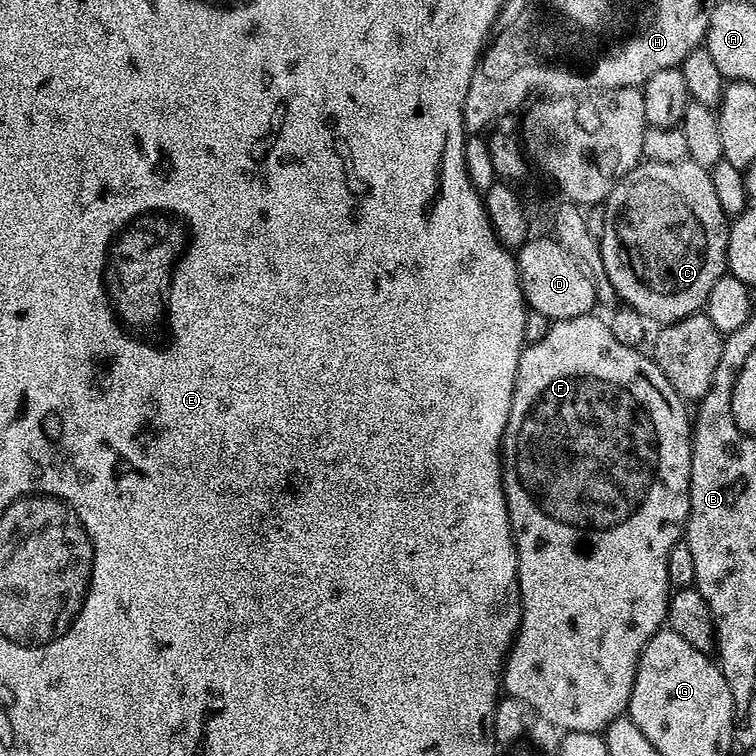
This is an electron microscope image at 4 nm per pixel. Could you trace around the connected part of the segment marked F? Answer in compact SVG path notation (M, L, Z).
M596 314L570 318L569 320L557 320L549 323L548 333L542 338L542 342L528 344L524 351L520 353L518 362L518 374L514 382L514 394L510 402L510 418L506 422L504 431L504 442L502 445L502 475L504 478L504 497L508 507L508 521L512 527L512 541L516 543L516 561L518 562L518 586L520 587L520 628L512 641L512 646L508 650L508 659L504 662L502 673L502 688L507 695L518 698L522 702L527 702L542 714L542 718L554 722L554 726L564 732L598 732L603 733L605 728L610 726L620 716L625 715L630 702L630 694L634 690L634 678L636 677L636 667L641 650L650 642L652 635L661 631L665 627L668 619L668 598L670 595L670 585L666 574L666 558L670 558L670 550L681 543L688 526L688 511L690 510L690 466L692 465L692 424L690 423L690 412L687 412L686 402L666 382L666 374L658 370L655 360L651 355L645 354L640 348L622 346L618 338L614 338L612 329L607 319L599 320Z

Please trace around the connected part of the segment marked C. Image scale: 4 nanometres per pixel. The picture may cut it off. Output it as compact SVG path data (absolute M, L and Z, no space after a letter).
M683 160L677 164L653 164L651 162L641 162L630 174L626 174L614 186L614 190L603 201L602 211L605 216L605 229L599 240L602 262L606 266L606 274L614 286L617 297L627 307L644 315L645 321L657 320L657 325L673 324L675 320L681 320L687 316L692 316L695 312L701 311L708 301L710 290L714 287L714 282L718 282L720 276L725 275L728 267L728 230L729 221L724 215L722 206L718 206L718 197L714 194L714 182L711 171L702 166L698 166L693 160Z

